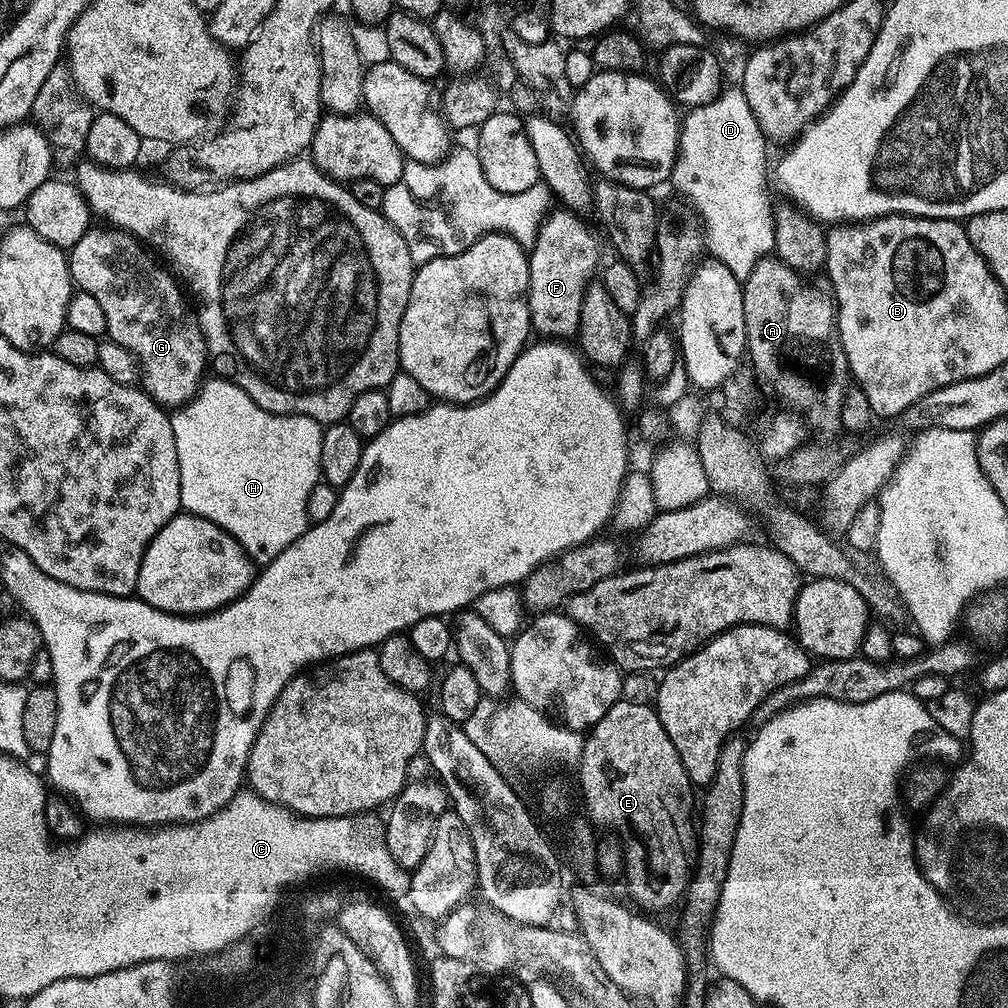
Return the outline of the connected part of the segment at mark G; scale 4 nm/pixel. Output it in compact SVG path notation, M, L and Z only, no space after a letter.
M89 227L88 232L82 234L79 242L67 253L72 283L78 286L79 291L94 294L95 300L102 305L102 314L106 314L107 339L124 347L132 355L138 365L139 379L144 379L144 391L165 409L175 410L181 404L187 404L199 392L206 376L204 368L206 372L210 364L199 319L194 315L193 309L192 312L188 309L188 304L180 293L181 285L177 277L159 259L156 261L151 256L153 253L141 241L123 228L100 227L104 228Z

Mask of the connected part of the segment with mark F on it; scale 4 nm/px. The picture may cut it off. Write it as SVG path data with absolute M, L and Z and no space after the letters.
M567 210L549 211L544 217L544 224L536 243L527 253L528 258L528 314L531 331L537 337L551 338L556 342L568 342L577 335L580 326L582 297L588 284L588 279L593 277L592 271L601 263L600 252L596 249L596 240L588 233L587 228L575 212Z

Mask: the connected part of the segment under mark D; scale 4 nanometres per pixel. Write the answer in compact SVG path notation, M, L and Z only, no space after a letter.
M733 86L732 89L721 91L720 96L714 102L703 104L697 108L691 109L682 120L680 130L680 146L676 154L676 164L672 167L670 184L673 184L682 195L688 196L688 200L693 204L695 215L702 225L702 235L705 243L705 251L720 264L724 264L727 269L733 273L737 279L743 280L748 276L753 266L764 256L769 255L775 246L774 242L774 200L768 197L768 147L769 141L766 139L763 130L758 126L754 118L754 110L750 110L750 102L746 102L743 91L739 87Z

